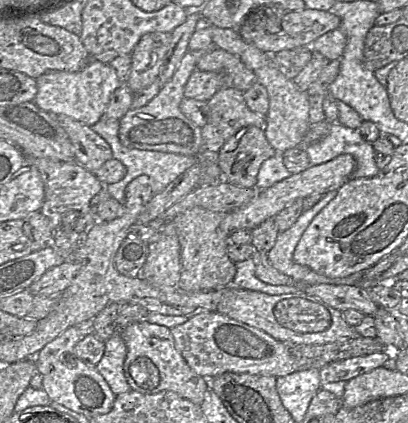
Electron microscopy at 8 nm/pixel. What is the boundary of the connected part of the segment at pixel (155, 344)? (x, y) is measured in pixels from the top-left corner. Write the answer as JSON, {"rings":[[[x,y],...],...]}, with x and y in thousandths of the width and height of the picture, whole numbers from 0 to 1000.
{"rings":[[[346,757],[311,768],[289,785],[311,820],[304,884],[324,922],[353,931],[424,924],[485,960],[495,955],[505,927],[515,920],[515,901],[483,884],[458,861],[434,827],[412,773]]]}

